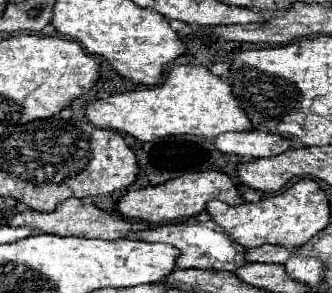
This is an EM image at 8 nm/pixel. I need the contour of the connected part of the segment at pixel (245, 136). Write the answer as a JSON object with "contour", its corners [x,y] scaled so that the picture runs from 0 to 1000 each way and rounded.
{"contour":[[[693,447],[657,461],[645,474],[645,495],[669,522],[765,543],[837,529],[843,515],[861,515],[873,502],[873,481],[795,447]]]}

